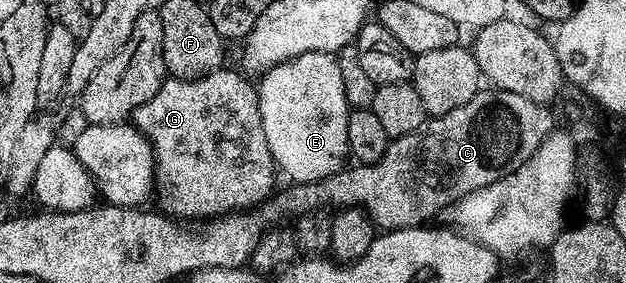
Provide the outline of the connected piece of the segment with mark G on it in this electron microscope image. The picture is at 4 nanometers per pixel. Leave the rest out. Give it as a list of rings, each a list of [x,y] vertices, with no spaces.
[[[223,67],[196,81],[181,81],[167,76],[160,91],[132,115],[134,128],[149,139],[155,158],[160,159],[156,165],[156,201],[158,197],[162,204],[161,212],[171,218],[221,217],[252,209],[275,192],[276,162],[268,147],[268,139],[264,139],[264,123],[258,110],[258,90],[245,81],[247,78],[241,72],[238,73]]]

